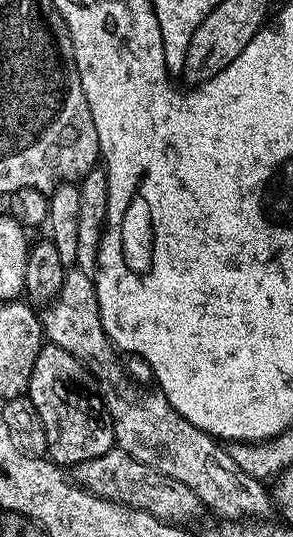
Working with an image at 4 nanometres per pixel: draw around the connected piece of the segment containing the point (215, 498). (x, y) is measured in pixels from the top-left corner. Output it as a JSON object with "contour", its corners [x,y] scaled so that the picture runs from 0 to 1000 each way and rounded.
{"contour":[[[263,497],[229,499],[198,555],[167,562],[154,581],[140,585],[154,633],[191,646],[218,646],[218,654],[266,670],[297,696],[307,693],[348,715],[355,762],[386,788],[392,834],[430,838],[437,849],[601,892],[601,899],[628,899],[628,907],[655,912],[706,950],[734,955],[734,965],[823,970],[925,961],[928,926],[898,898],[819,877],[782,842],[734,816],[628,782],[570,750],[549,728],[481,739],[444,719],[447,704],[423,685],[423,672],[413,672],[420,667],[375,641],[348,607],[317,514]]]}

